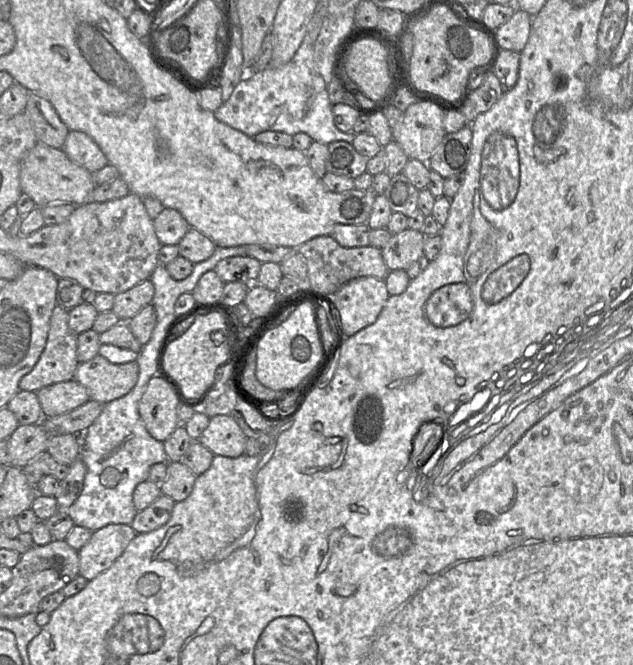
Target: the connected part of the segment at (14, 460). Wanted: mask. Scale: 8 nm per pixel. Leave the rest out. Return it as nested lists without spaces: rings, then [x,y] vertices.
[[[42,423],[19,425],[8,441],[9,464],[22,468],[29,461],[47,451],[50,435]]]

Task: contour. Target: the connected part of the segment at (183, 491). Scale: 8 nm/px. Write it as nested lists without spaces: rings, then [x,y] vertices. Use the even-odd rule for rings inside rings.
[[[168,462],[166,478],[160,485],[161,492],[175,502],[183,501],[192,492],[196,477],[182,462]]]

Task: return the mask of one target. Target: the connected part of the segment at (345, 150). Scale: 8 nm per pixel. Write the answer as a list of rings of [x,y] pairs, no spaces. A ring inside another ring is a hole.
[[[335,141],[328,144],[326,169],[327,172],[355,179],[366,172],[368,159],[359,154],[352,144]]]

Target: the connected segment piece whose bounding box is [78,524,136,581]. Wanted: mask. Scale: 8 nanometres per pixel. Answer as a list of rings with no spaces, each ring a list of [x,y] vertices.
[[[109,524],[94,531],[89,541],[78,550],[79,575],[90,581],[107,570],[135,535],[129,524]]]

